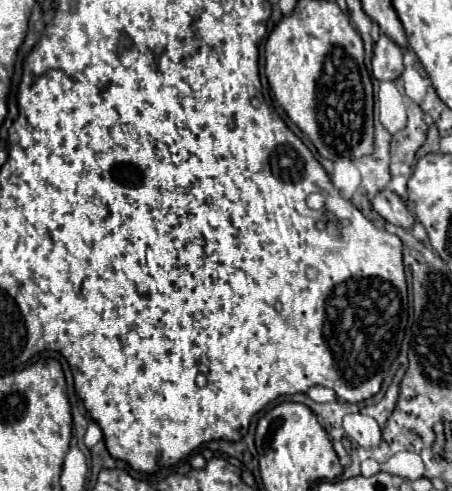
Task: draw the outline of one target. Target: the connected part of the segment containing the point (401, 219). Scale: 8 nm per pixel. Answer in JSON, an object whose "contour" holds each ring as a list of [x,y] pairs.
{"contour":[[[382,189],[374,199],[372,199],[372,207],[390,223],[394,225],[400,225],[400,227],[412,227],[414,219],[412,219],[412,213],[410,209],[406,207],[406,201],[390,191],[390,189]]]}

